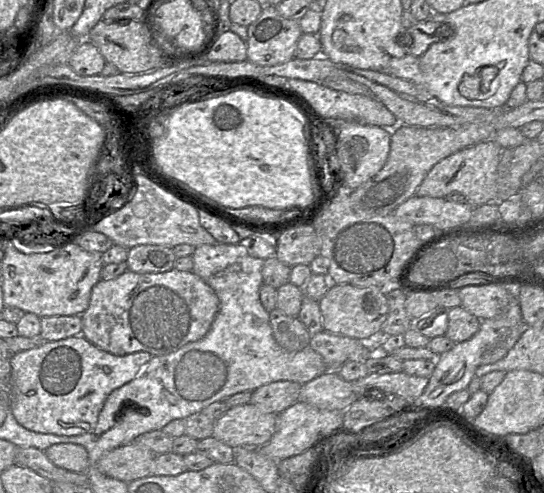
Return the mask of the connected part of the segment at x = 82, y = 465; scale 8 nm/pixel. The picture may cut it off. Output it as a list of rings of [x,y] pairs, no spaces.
[[[54,444],[45,450],[45,455],[55,466],[67,471],[86,473],[90,467],[87,450],[78,444]]]

